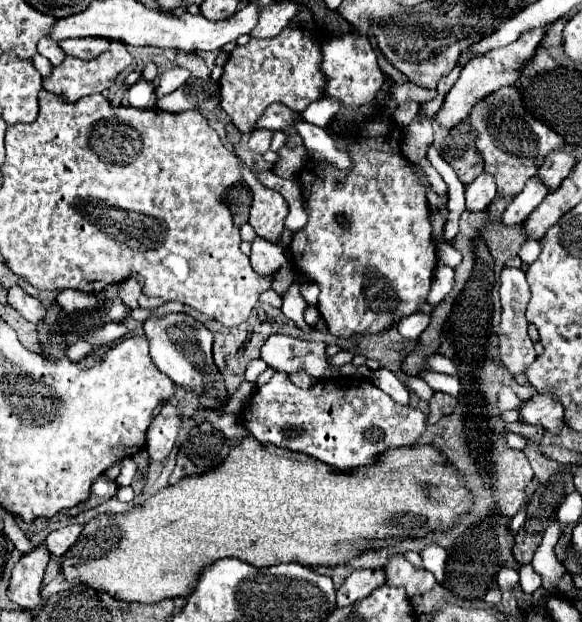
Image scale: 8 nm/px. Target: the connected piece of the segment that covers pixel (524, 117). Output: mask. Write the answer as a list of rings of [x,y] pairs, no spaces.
[[[502,87],[502,89],[498,89],[498,91],[494,91],[492,95],[488,95],[486,99],[482,99],[474,109],[472,109],[472,113],[470,113],[470,123],[472,123],[472,127],[476,127],[476,131],[478,131],[478,149],[480,149],[480,153],[484,155],[484,159],[486,159],[486,165],[484,165],[484,171],[488,171],[488,173],[492,173],[494,177],[496,177],[496,183],[498,183],[498,193],[501,196],[516,196],[520,193],[526,184],[526,181],[534,176],[538,168],[535,165],[542,165],[542,161],[546,159],[546,155],[550,153],[550,151],[554,151],[554,149],[564,149],[566,147],[566,143],[564,143],[564,139],[558,135],[558,133],[554,133],[550,127],[546,127],[544,123],[540,123],[540,121],[536,121],[526,109],[524,109],[524,105],[522,105],[522,99],[520,99],[520,91],[516,89],[516,87]]]

